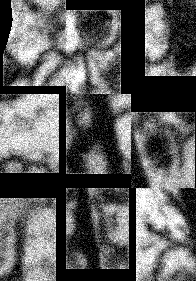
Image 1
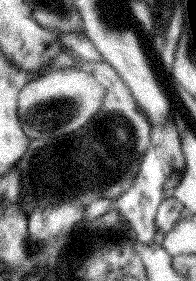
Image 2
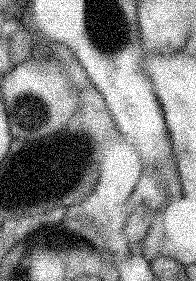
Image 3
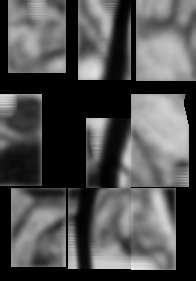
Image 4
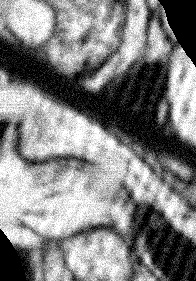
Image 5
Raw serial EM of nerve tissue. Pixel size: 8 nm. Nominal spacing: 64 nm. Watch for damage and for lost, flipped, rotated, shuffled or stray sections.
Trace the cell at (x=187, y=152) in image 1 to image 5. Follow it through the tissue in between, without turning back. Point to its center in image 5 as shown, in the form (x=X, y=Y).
(x=97, y=257)

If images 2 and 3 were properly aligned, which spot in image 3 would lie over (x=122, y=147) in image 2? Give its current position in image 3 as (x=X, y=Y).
(x=80, y=158)

